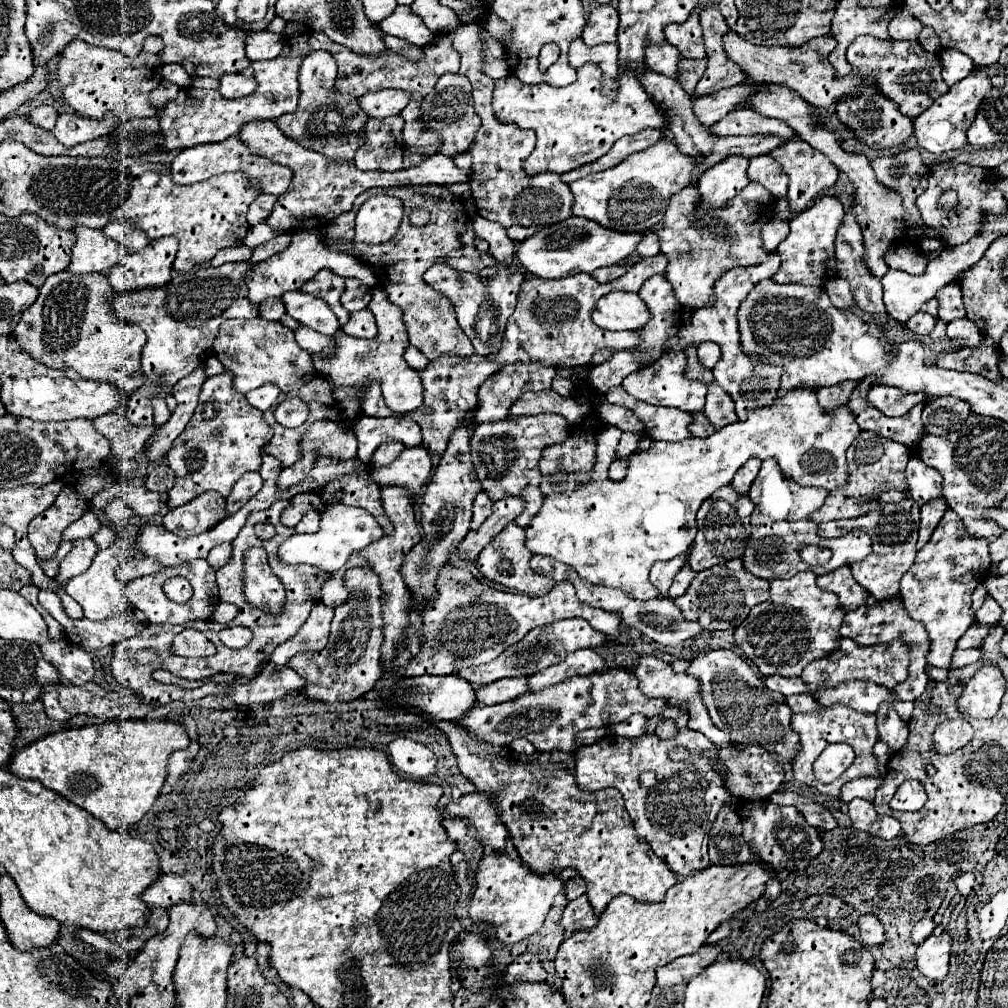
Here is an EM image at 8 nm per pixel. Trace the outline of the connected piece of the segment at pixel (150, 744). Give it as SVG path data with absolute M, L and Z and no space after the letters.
M105 721L99 725L85 725L77 729L61 729L43 739L33 741L31 745L15 751L9 761L9 769L23 779L37 779L51 791L63 795L67 801L73 801L77 807L83 807L93 817L101 819L109 829L129 827L153 807L165 775L167 759L173 751L185 749L189 745L189 735L183 725L171 721Z

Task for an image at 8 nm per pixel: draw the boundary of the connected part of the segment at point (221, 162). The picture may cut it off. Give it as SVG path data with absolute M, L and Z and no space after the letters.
M231 137L219 143L207 143L207 145L195 145L189 149L183 149L171 163L171 179L177 185L191 185L191 183L199 183L205 181L213 175L223 175L223 173L235 173L241 171L249 177L249 185L255 187L261 193L273 193L273 195L281 195L287 191L289 181L291 181L291 169L281 167L277 163L271 163L265 157L257 157L253 155L247 147L243 147L243 143L239 141L239 137Z

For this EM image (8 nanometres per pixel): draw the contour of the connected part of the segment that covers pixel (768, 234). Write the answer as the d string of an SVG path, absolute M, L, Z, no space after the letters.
M773 218L767 225L765 225L765 227L763 227L763 231L761 231L763 247L765 247L767 251L775 251L777 245L779 245L788 234L788 222Z

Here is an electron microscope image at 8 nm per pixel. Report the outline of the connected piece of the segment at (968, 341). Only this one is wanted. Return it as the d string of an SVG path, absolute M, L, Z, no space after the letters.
M955 319L955 321L947 323L947 337L949 339L961 339L963 345L969 349L979 347L979 343L983 339L979 327L969 319Z

